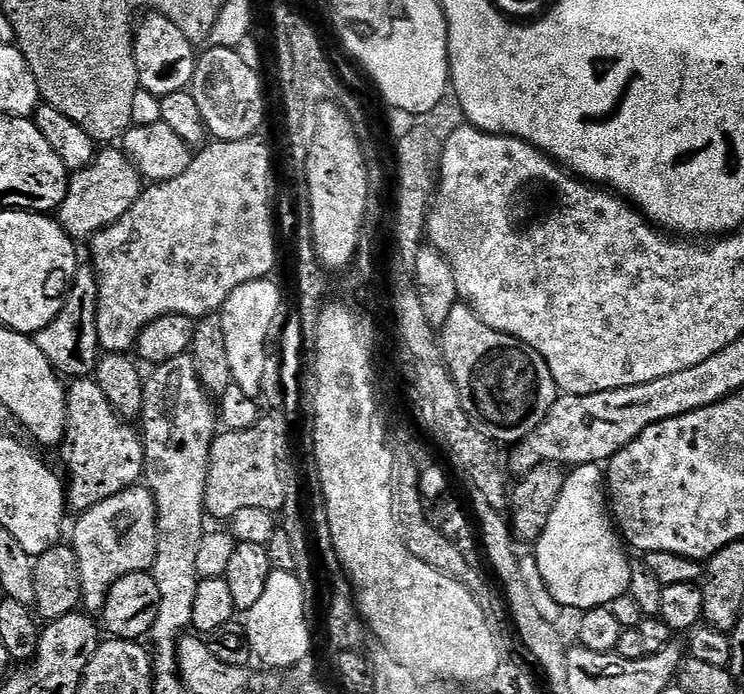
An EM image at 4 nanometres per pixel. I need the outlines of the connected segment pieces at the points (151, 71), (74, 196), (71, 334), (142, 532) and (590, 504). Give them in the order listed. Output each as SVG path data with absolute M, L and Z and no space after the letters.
M148 12L143 17L144 28L137 27L134 32L134 62L138 66L138 78L140 79L141 89L149 93L152 98L159 98L166 94L174 94L191 89L194 81L198 76L198 49L197 45L190 38L186 38L186 34L182 34L182 30L178 30L178 26L174 26L174 22L170 22L170 18L166 18L160 12Z
M104 146L97 151L92 164L80 172L71 173L68 181L68 196L59 206L58 219L68 235L77 242L87 241L97 236L103 228L108 228L122 214L138 202L142 191L142 177L127 154L116 146Z
M80 266L76 269L76 277L72 283L72 289L68 291L64 297L64 305L58 314L58 318L54 318L54 322L50 322L50 326L46 326L40 332L35 333L34 339L38 350L42 350L42 354L46 354L46 358L51 362L57 373L64 378L88 378L96 371L96 364L102 355L100 347L100 339L98 338L98 302L100 301L100 283L96 279L96 269L91 266Z
M147 486L128 488L106 502L79 513L70 546L76 551L80 570L82 608L88 614L103 613L110 586L126 574L146 572L156 561L156 499Z
M577 464L569 472L564 489L560 496L558 492L548 512L548 520L542 524L544 533L534 550L535 563L548 591L565 610L602 608L629 591L633 561L624 553L625 545L610 511L605 469L600 464Z

